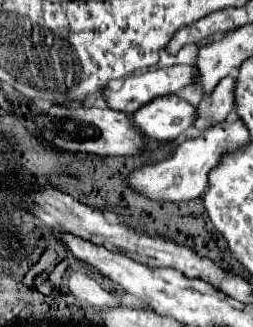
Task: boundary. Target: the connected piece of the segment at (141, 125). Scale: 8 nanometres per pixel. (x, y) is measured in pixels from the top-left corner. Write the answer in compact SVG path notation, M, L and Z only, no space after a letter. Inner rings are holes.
M166 95L156 97L148 105L138 109L132 121L138 131L142 131L142 135L162 143L172 143L182 139L186 135L186 129L194 127L196 117L196 107L186 99L178 95Z

